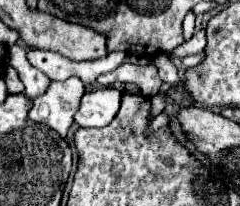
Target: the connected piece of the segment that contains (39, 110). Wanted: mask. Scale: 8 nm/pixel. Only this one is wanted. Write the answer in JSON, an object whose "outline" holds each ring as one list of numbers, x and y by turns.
{"outline":[[70,77,62,83,50,83,48,91,32,101,32,121,44,123,58,135,66,137,84,93,84,85,78,77]]}

